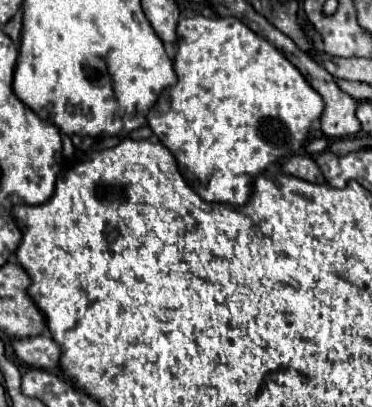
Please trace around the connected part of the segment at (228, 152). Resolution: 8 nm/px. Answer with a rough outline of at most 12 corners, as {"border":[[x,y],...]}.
{"border":[[238,18],[178,22],[146,122],[202,200],[242,206],[324,102]]}

